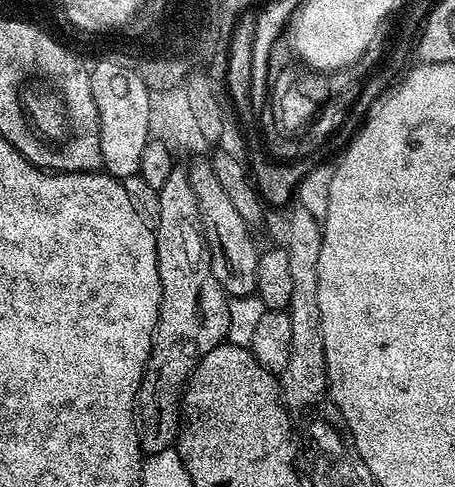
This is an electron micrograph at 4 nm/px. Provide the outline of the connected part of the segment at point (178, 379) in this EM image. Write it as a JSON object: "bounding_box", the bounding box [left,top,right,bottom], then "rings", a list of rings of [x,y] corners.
{"bounding_box":[135,169,229,456],"rings":[[[176,169],[173,173],[169,173],[169,181],[165,181],[165,185],[161,185],[158,192],[159,220],[153,230],[155,252],[159,262],[161,301],[157,325],[151,334],[151,356],[147,358],[147,367],[143,370],[143,380],[139,383],[139,393],[135,397],[139,450],[144,456],[166,451],[178,440],[183,388],[187,386],[187,381],[198,365],[199,359],[205,357],[209,349],[224,342],[229,329],[229,296],[217,281],[217,277],[213,277],[211,255],[207,251],[207,238],[203,235],[201,213],[197,209],[197,196],[193,193],[193,185],[189,185],[187,171]]]}

